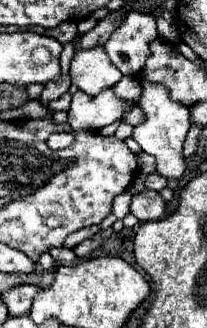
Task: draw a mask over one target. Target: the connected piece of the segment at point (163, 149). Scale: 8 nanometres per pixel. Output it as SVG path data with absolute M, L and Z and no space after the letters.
M147 84L143 86L143 96L139 100L139 106L145 114L145 120L137 126L133 126L131 138L143 148L147 150L147 154L157 158L157 172L165 178L181 178L185 172L185 160L181 156L181 148L183 148L183 140L187 136L187 130L191 128L191 120L189 120L189 110L179 104L173 102L167 94L165 86L155 86L155 84Z

